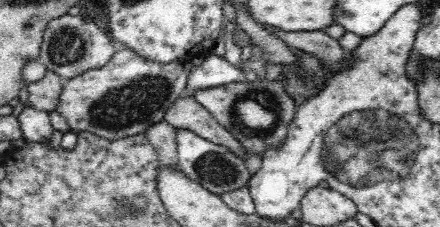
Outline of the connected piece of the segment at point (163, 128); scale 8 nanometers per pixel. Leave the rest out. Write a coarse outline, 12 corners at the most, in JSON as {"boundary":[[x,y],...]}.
{"boundary":[[162,120],[144,133],[160,164],[178,168],[177,130]]}

